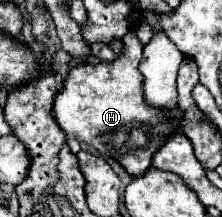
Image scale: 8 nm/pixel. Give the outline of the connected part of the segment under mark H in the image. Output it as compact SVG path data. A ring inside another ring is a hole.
M134 32L126 34L126 46L122 54L112 62L98 62L98 64L82 64L70 70L68 80L64 82L64 88L56 94L54 100L54 116L60 128L66 132L66 136L78 138L86 142L86 146L94 148L102 156L110 156L118 160L118 164L132 176L144 176L146 170L152 164L152 156L156 150L164 146L164 142L172 136L172 132L178 132L184 124L184 112L178 108L176 112L162 112L160 108L152 108L144 100L144 78L138 72L138 62L142 56L142 42Z

